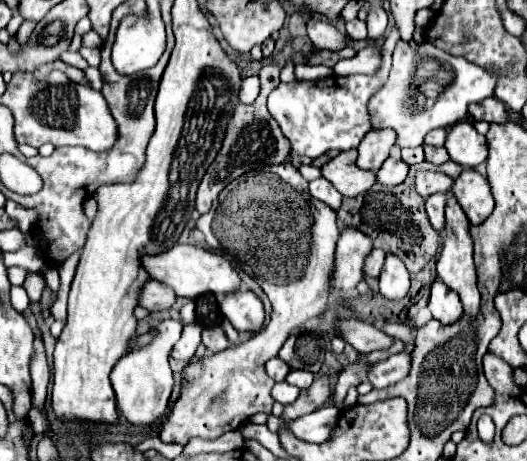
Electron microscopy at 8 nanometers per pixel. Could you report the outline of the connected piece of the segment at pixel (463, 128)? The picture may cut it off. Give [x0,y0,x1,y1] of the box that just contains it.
[444,122,488,168]

